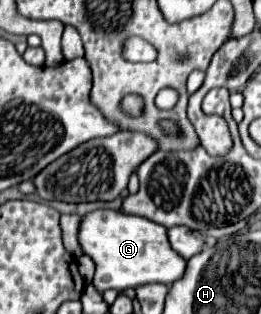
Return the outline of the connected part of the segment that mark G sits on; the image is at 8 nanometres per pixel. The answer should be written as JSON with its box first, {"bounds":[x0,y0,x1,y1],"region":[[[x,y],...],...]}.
{"bounds":[79,209,187,293],"region":[[[99,209],[87,213],[81,219],[79,243],[83,253],[95,261],[93,287],[99,293],[107,289],[121,291],[125,287],[141,287],[147,283],[173,285],[177,279],[181,279],[187,267],[187,261],[169,247],[167,229],[163,225],[121,211]]]}

